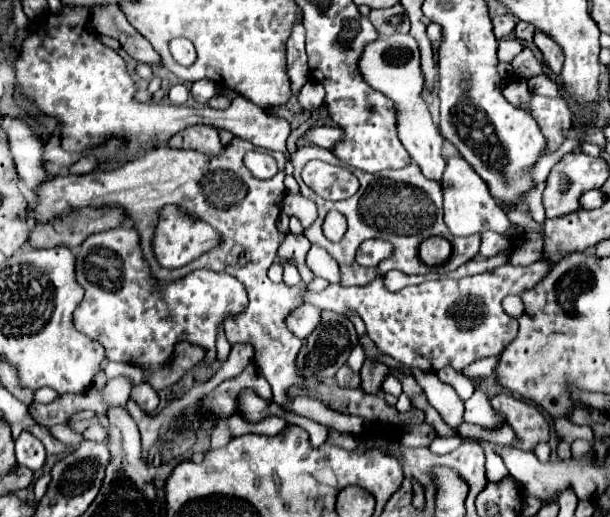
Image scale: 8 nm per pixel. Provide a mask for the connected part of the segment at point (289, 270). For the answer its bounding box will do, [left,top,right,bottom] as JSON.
[278,258,302,284]

